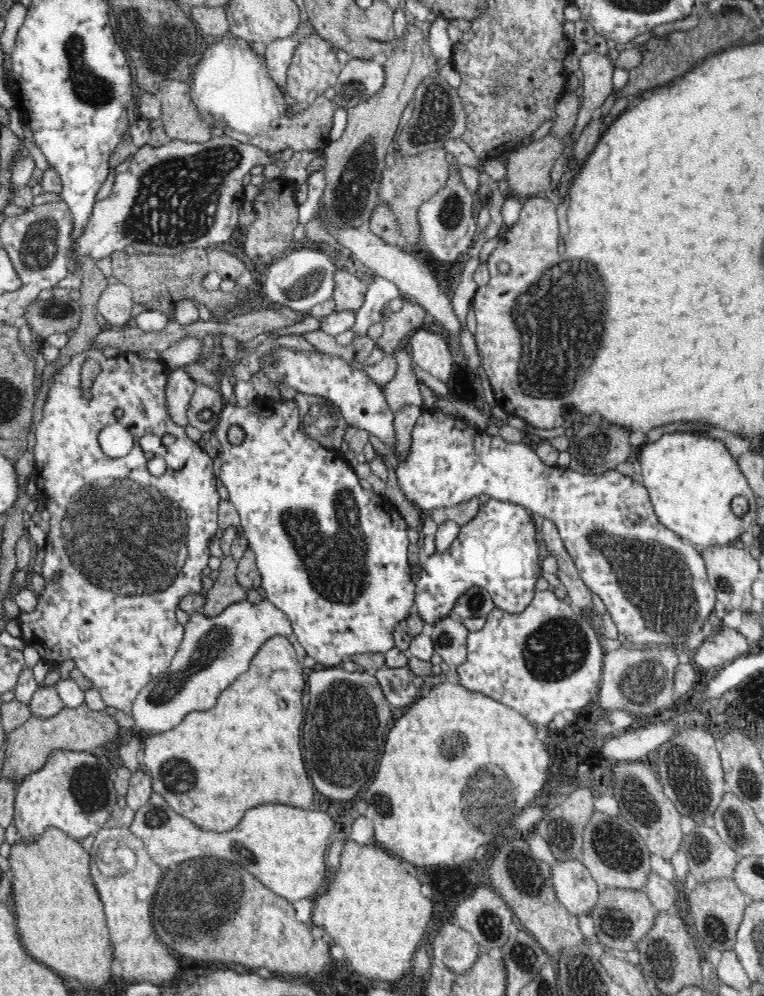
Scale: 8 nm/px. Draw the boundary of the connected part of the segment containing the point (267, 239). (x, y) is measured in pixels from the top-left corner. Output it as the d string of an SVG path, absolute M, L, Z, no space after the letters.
M282 176L266 181L261 191L251 200L255 221L241 227L245 235L243 246L248 258L260 265L268 265L293 248L292 232L298 226L298 204L294 196L293 184Z

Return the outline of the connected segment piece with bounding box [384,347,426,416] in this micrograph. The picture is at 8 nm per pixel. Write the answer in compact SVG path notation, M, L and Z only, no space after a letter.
M398 348L396 350L396 359L398 368L391 381L384 385L384 395L388 407L392 409L392 413L403 409L404 407L414 406L421 409L426 400L423 401L423 394L419 388L418 378L411 366L412 353L406 351L406 348Z

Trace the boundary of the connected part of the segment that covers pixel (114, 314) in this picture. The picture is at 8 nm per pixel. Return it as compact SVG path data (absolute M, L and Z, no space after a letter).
M124 283L108 284L98 298L97 311L104 316L107 324L112 327L130 324L132 306L132 289Z

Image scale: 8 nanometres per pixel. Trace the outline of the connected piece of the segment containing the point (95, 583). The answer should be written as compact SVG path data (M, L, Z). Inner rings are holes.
M88 350L82 354L72 356L70 364L66 364L64 368L60 368L50 384L48 390L48 398L44 402L42 408L42 420L38 422L32 430L35 434L35 484L37 486L38 496L44 502L45 508L50 513L49 530L46 532L45 542L45 557L43 560L43 569L41 575L45 579L44 590L41 598L38 599L38 606L34 612L20 613L18 622L21 625L21 637L23 643L27 646L34 646L38 651L40 658L44 659L48 664L56 664L58 666L66 666L66 659L72 658L74 666L92 682L96 690L100 692L102 700L106 706L112 706L116 710L122 710L126 714L131 714L132 703L136 695L162 671L166 671L171 664L172 657L176 654L177 645L180 644L183 636L183 626L178 622L175 611L179 607L179 600L184 596L192 593L200 593L202 590L202 570L208 566L210 551L208 550L208 542L218 530L218 505L221 501L218 492L216 491L217 478L213 474L213 460L199 445L194 446L191 452L191 459L188 459L186 466L180 470L166 470L166 474L162 476L152 476L148 470L148 462L146 454L140 447L140 437L144 434L156 434L162 437L164 434L173 434L174 436L184 436L186 432L184 427L176 424L171 419L171 408L167 402L167 385L168 374L167 364L163 360L144 360L140 358L138 352L122 352L116 358L106 358L106 354L102 354L97 350ZM88 359L98 361L100 372L98 377L92 382L92 388L84 394L82 388L81 367ZM112 423L124 424L133 436L133 447L131 451L123 456L123 458L109 458L107 454L102 452L99 445L98 433L102 428ZM59 574L59 577L54 581L52 576Z

